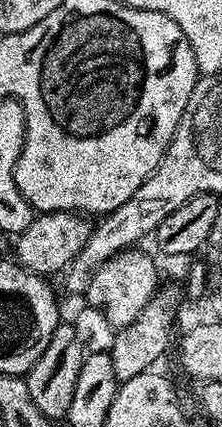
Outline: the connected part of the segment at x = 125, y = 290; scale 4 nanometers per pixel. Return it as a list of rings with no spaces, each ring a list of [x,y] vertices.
[[[143,249],[118,251],[114,257],[105,261],[91,275],[85,292],[88,305],[96,307],[103,314],[104,321],[112,323],[112,328],[115,329],[128,327],[130,323],[137,321],[137,317],[145,309],[145,305],[149,305],[160,286],[154,261],[139,250]]]

